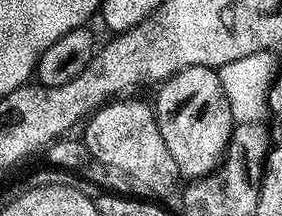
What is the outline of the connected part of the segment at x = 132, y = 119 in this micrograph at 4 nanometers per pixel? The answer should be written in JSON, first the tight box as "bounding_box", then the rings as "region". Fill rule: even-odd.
{"bounding_box":[82,97,182,196],"region":[[[120,97],[109,101],[87,116],[82,127],[82,138],[89,156],[124,171],[137,184],[141,183],[146,190],[153,191],[156,195],[175,196],[182,183],[178,161],[174,161],[170,149],[166,149],[166,141],[162,141],[155,110],[149,104],[147,107],[132,98],[136,97]]]}

